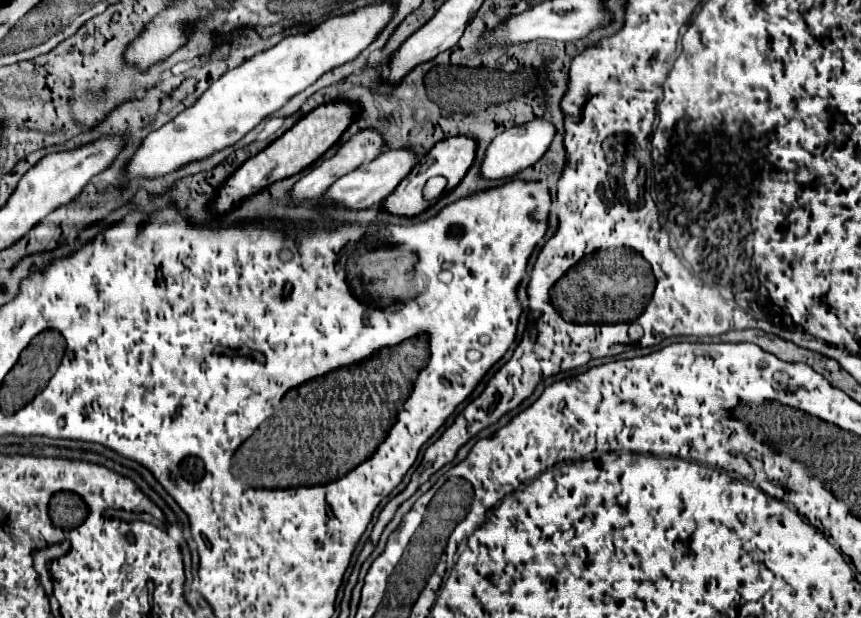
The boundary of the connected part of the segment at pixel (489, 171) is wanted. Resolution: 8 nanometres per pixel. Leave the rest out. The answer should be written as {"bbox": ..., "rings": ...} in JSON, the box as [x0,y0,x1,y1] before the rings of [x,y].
{"bbox":[480,118,554,180],"rings":[[[536,118],[528,124],[516,126],[500,136],[496,136],[492,140],[492,144],[486,150],[486,156],[480,164],[480,178],[484,180],[504,180],[504,178],[512,178],[516,174],[520,174],[522,170],[526,170],[528,166],[532,166],[536,160],[540,160],[540,156],[544,156],[544,152],[548,150],[552,138],[554,138],[554,126],[546,120],[546,118]]]}

